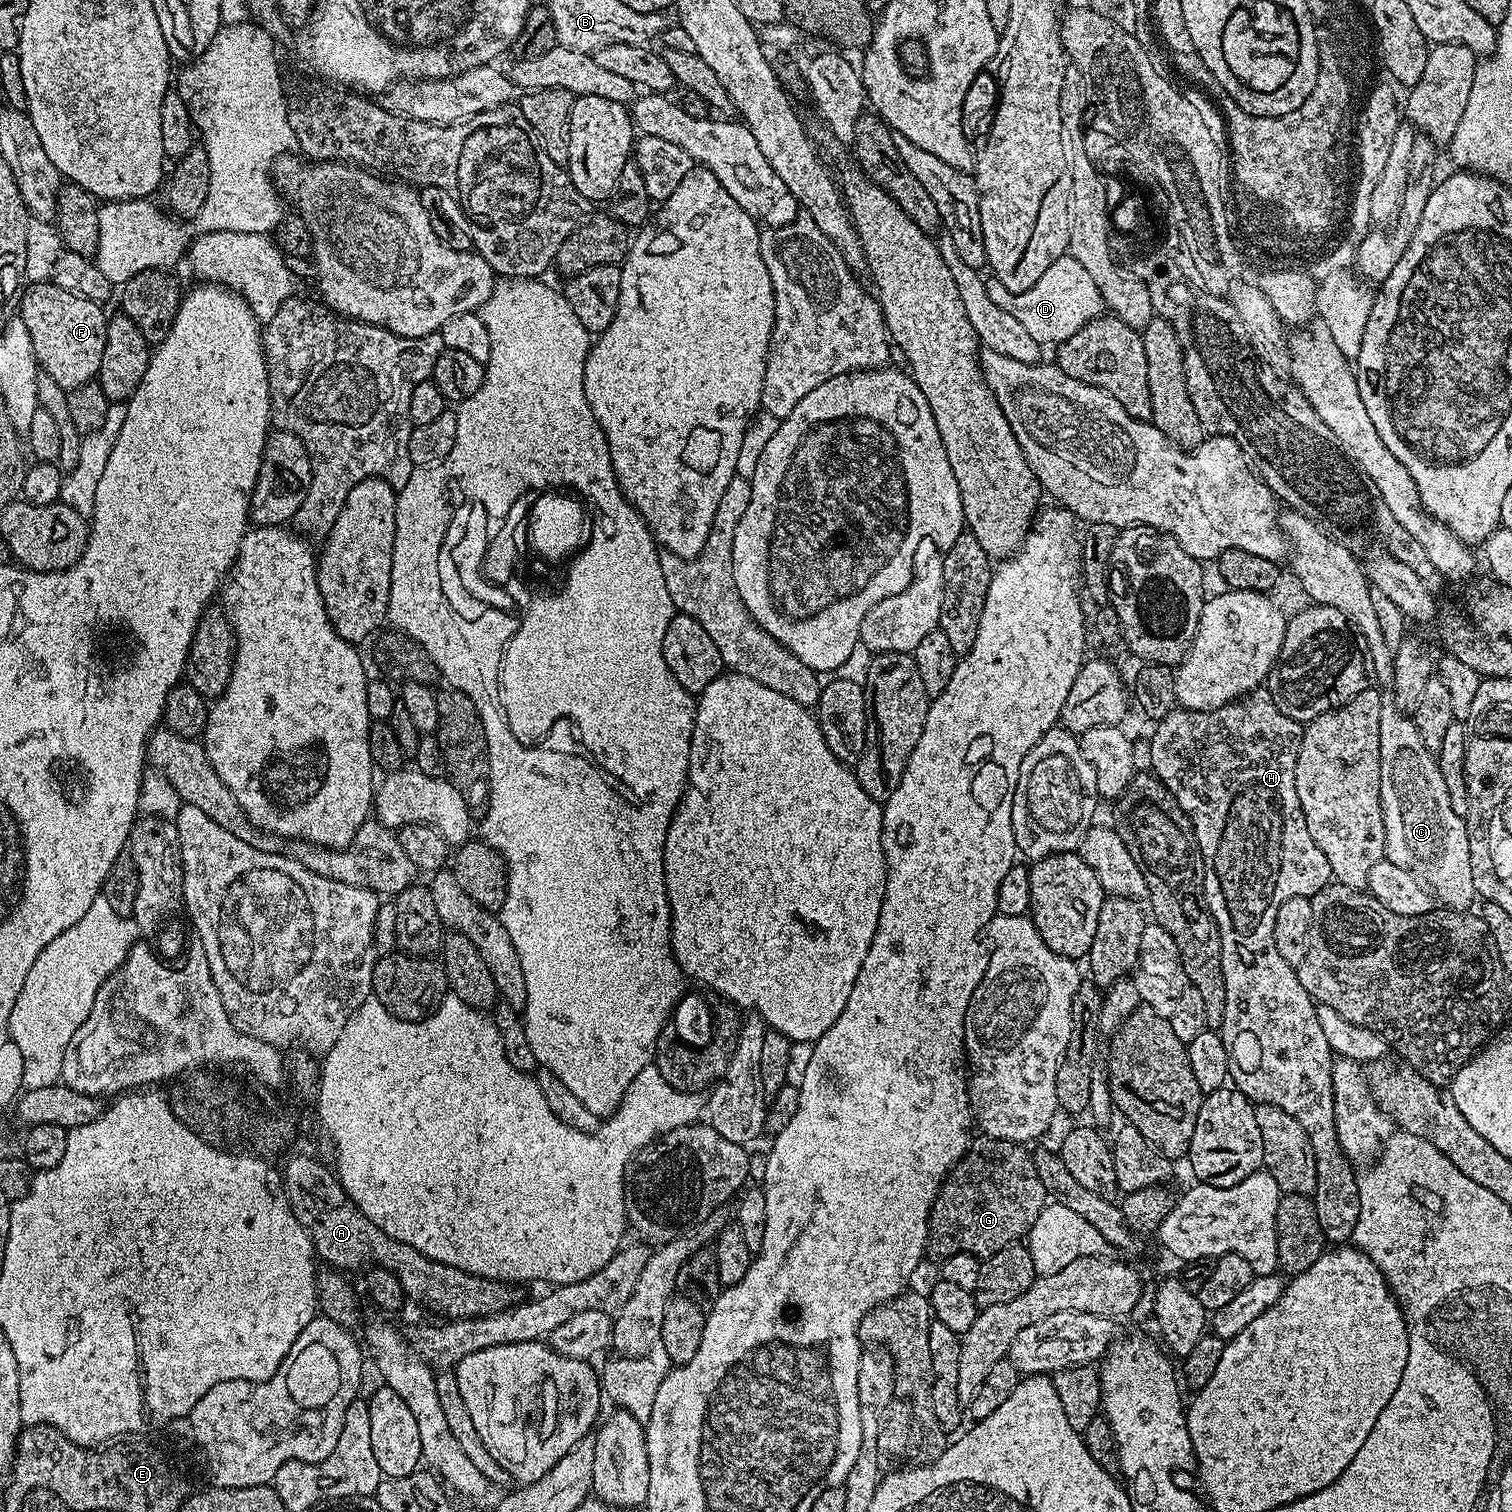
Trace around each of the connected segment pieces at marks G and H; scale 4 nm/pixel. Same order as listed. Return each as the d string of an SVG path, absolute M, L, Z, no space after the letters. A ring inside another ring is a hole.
M991 1138L973 1139L967 1152L957 1164L952 1165L951 1172L944 1177L940 1192L934 1198L928 1215L928 1238L926 1248L936 1258L965 1252L971 1256L987 1258L998 1254L1006 1246L1023 1241L1028 1231L1034 1226L1038 1214L1042 1214L1046 1203L1046 1193L1042 1179L1038 1176L1033 1153L1023 1144L1009 1140Z
M1257 690L1246 696L1233 700L1231 704L1215 708L1209 712L1190 712L1177 710L1171 712L1165 720L1159 721L1152 732L1152 741L1148 744L1148 760L1151 771L1160 779L1174 794L1178 806L1188 816L1192 817L1192 829L1198 838L1198 846L1204 855L1204 893L1210 914L1216 919L1216 925L1220 931L1222 942L1222 978L1226 982L1226 1010L1222 1018L1222 1026L1218 1029L1222 1042L1226 1046L1228 1055L1228 1075L1231 1083L1243 1096L1256 1104L1273 1104L1278 1110L1286 1110L1290 1118L1298 1118L1302 1122L1302 1130L1310 1138L1310 1146L1314 1146L1314 1162L1318 1166L1318 1186L1316 1187L1315 1201L1318 1210L1318 1223L1322 1225L1322 1234L1325 1241L1332 1246L1344 1246L1351 1241L1354 1234L1354 1226L1358 1226L1358 1214L1360 1213L1360 1181L1358 1172L1353 1161L1342 1150L1336 1133L1334 1122L1334 1090L1332 1089L1332 1065L1334 1053L1332 1047L1326 1042L1326 1034L1322 1034L1322 1025L1318 1023L1316 1013L1317 1003L1310 994L1298 982L1296 968L1282 954L1278 954L1278 946L1274 946L1274 918L1278 918L1278 910L1286 898L1298 898L1307 896L1309 898L1322 890L1332 880L1330 862L1326 862L1326 854L1318 850L1314 838L1310 838L1310 830L1306 830L1306 818L1302 814L1302 806L1298 802L1298 786L1296 785L1296 763L1304 737L1304 724L1301 721L1290 718L1278 710L1278 706L1272 700L1272 693L1268 690Z

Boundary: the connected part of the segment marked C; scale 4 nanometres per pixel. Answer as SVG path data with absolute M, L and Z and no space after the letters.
M1382 695L1382 722L1378 726L1380 739L1380 797L1382 814L1386 826L1384 855L1394 866L1412 872L1423 882L1445 909L1471 909L1472 900L1477 899L1474 874L1470 862L1470 838L1465 817L1454 814L1450 807L1450 794L1446 794L1446 782L1442 782L1442 770L1433 752L1422 742L1415 719L1396 705L1391 695Z

